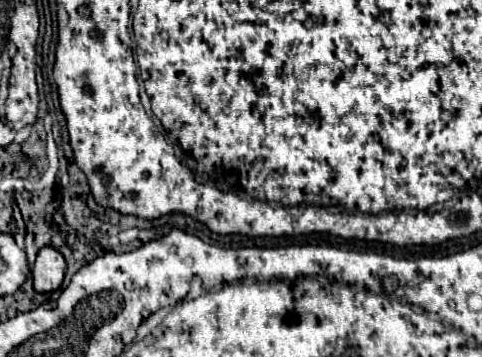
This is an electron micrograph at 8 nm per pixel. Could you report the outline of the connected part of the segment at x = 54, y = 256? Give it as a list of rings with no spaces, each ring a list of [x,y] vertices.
[[[52,246],[40,248],[38,256],[36,256],[36,264],[32,268],[34,290],[36,292],[58,290],[64,280],[64,272],[66,272],[64,256]]]

